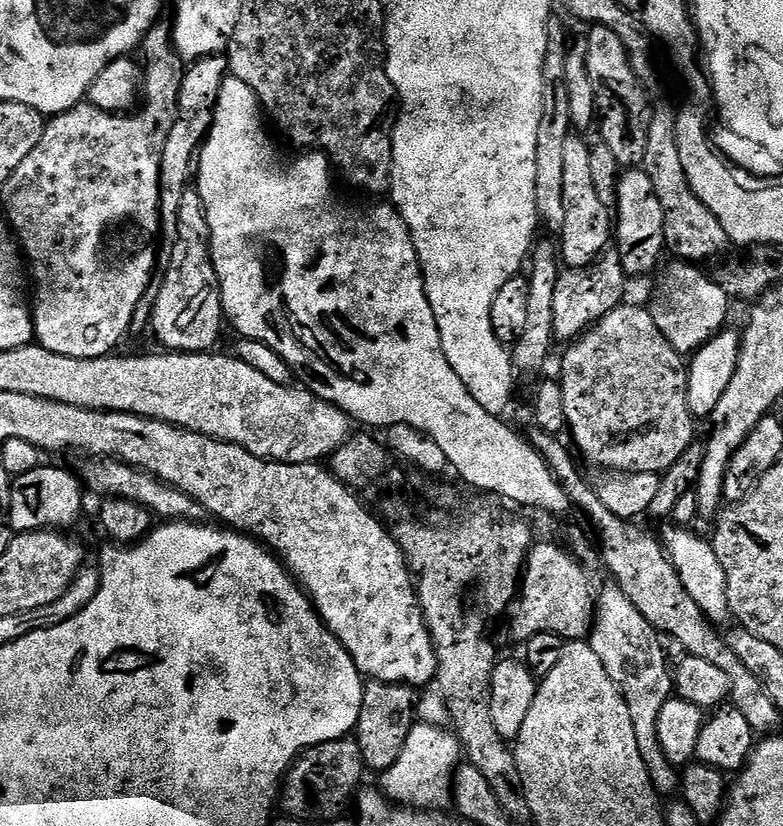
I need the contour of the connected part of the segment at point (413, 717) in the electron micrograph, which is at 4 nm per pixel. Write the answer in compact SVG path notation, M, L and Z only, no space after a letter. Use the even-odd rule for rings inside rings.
M381 680L365 683L362 710L354 729L354 739L362 750L365 769L383 774L398 762L410 730L418 723L418 696L409 685L387 684Z

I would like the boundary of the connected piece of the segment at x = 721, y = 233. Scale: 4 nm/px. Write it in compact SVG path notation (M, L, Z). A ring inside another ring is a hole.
M664 104L655 109L652 113L652 121L648 127L648 139L643 141L644 148L643 167L650 174L654 182L654 188L658 190L658 202L662 202L662 214L666 218L664 227L664 243L669 253L673 252L673 257L679 258L684 262L704 262L711 256L716 256L719 252L724 252L730 248L728 234L722 222L718 222L716 215L711 212L707 206L698 199L690 182L686 178L686 166L682 166L681 155L678 150L678 132L672 132L672 119L677 116L677 109L671 108L670 105Z

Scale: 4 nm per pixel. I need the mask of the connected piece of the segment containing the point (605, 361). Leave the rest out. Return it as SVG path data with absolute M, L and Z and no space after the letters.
M624 302L606 314L599 323L588 328L575 342L567 345L568 353L560 360L558 379L562 386L562 399L566 405L567 431L572 432L571 443L575 451L592 464L608 468L609 473L655 472L662 474L697 439L697 421L688 401L688 370L681 356L658 330L647 307Z

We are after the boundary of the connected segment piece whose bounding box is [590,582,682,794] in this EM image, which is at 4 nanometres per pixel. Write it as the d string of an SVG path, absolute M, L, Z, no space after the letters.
M616 582L610 584L605 592L599 593L590 643L594 654L598 654L599 660L602 661L602 666L606 666L606 674L610 674L614 686L618 686L618 690L626 698L626 706L630 706L630 722L634 722L634 738L638 738L638 750L642 754L642 762L646 762L646 770L657 793L665 794L664 792L672 792L675 788L677 791L681 787L681 773L677 765L672 764L670 758L666 758L658 738L659 715L662 714L666 702L674 696L674 672L670 664L668 668L668 656L664 653L663 642L660 641L661 633L639 613L637 606L634 606Z

